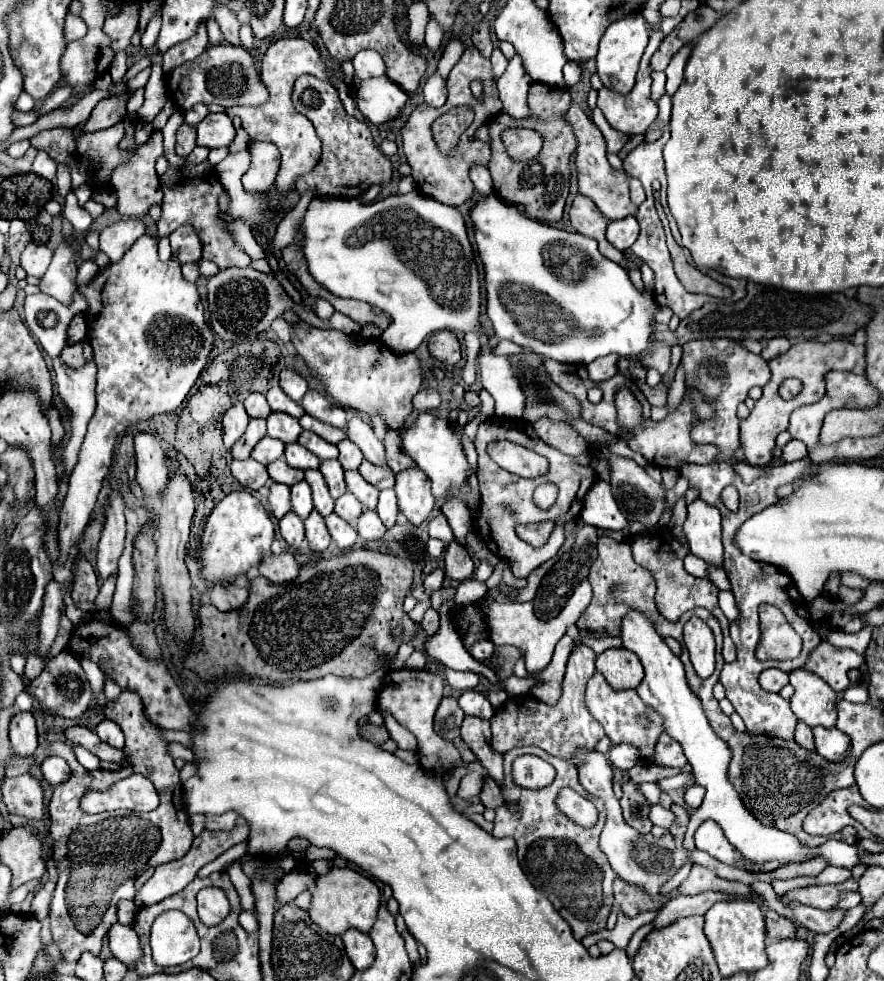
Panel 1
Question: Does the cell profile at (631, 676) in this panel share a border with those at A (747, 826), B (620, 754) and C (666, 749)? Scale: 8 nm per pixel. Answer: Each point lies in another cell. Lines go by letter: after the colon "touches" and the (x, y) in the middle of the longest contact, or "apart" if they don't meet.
A: touches (640, 664)
B: apart
C: apart

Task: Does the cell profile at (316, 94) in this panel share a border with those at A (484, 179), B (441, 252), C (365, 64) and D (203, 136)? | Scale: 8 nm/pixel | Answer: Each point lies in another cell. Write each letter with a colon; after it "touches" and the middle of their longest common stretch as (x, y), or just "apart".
A: apart
B: touches (336, 196)
C: apart
D: apart

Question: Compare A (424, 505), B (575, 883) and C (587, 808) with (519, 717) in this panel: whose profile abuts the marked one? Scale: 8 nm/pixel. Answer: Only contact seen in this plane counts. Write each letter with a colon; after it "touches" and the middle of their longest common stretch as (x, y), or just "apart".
A: apart
B: touches (542, 750)
C: apart

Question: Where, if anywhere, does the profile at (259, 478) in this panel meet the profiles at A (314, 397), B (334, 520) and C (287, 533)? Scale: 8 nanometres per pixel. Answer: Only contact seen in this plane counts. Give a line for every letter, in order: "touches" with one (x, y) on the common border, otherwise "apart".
A: apart
B: apart
C: apart

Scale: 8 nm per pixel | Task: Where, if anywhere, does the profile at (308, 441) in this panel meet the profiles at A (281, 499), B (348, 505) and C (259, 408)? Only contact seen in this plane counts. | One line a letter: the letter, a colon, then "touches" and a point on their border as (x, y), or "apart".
A: apart
B: apart
C: apart

